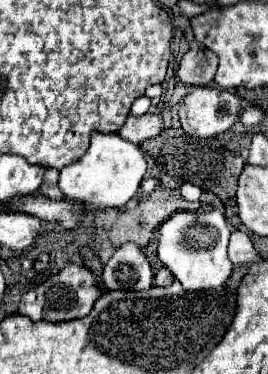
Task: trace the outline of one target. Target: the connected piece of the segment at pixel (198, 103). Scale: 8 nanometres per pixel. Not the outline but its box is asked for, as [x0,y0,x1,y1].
[179,85,241,137]

